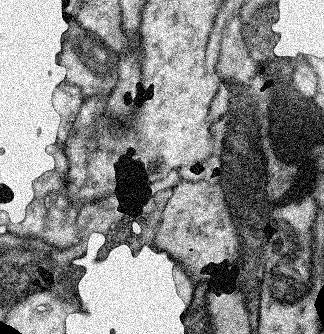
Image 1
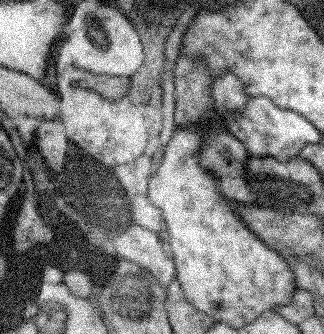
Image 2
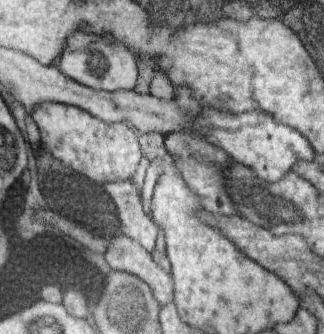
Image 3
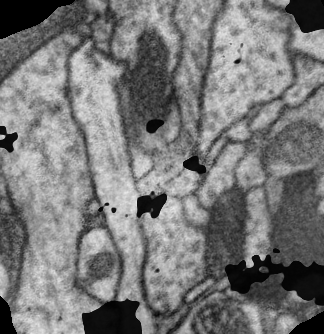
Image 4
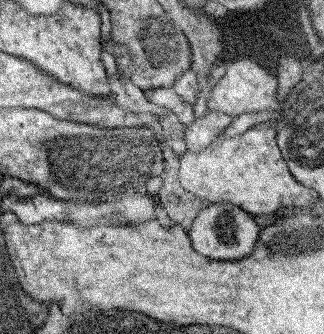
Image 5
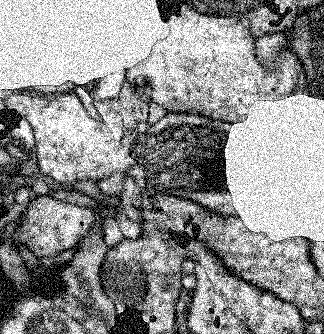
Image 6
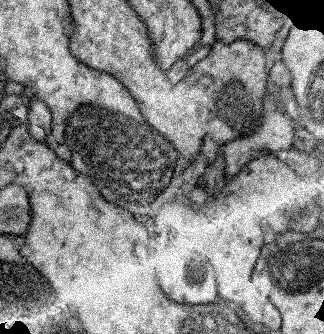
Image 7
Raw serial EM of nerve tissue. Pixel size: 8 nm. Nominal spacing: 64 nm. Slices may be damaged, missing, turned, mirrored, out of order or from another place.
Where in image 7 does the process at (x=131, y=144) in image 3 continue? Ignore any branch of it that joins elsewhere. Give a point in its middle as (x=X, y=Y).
(x=226, y=240)

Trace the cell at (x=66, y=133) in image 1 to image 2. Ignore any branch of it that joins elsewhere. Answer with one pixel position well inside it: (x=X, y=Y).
(x=267, y=131)

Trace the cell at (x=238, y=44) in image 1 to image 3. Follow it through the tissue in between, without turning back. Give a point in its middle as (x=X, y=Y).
(x=123, y=254)

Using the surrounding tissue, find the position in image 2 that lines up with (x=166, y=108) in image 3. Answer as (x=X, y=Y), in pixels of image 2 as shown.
(x=170, y=90)

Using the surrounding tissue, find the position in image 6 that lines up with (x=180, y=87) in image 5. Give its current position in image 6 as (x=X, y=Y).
(x=121, y=240)

